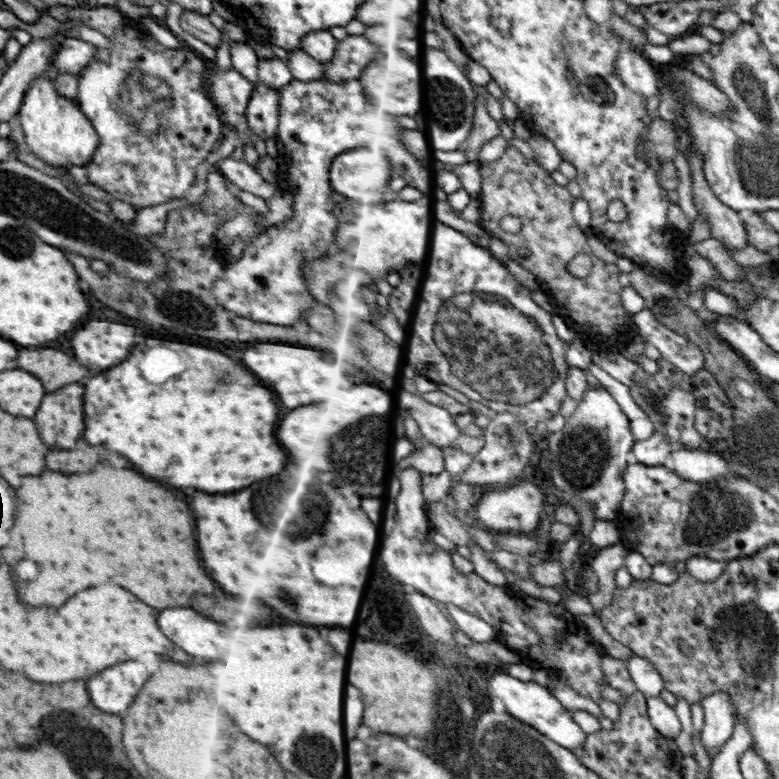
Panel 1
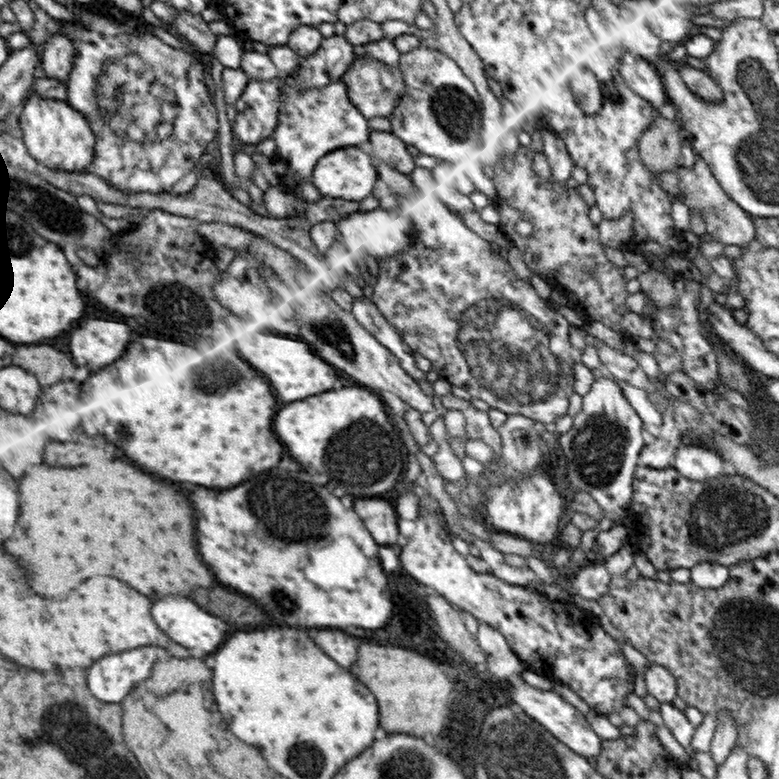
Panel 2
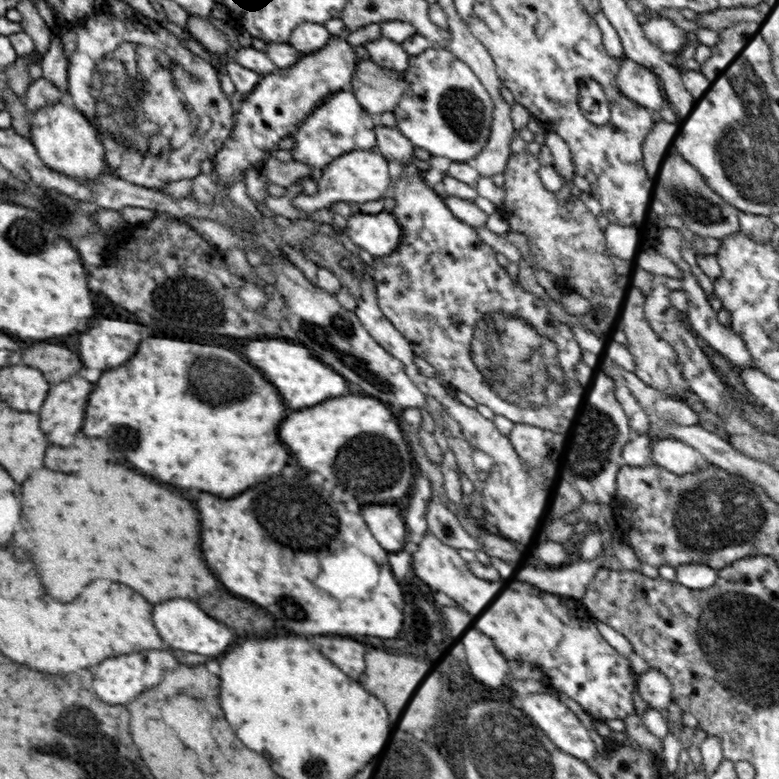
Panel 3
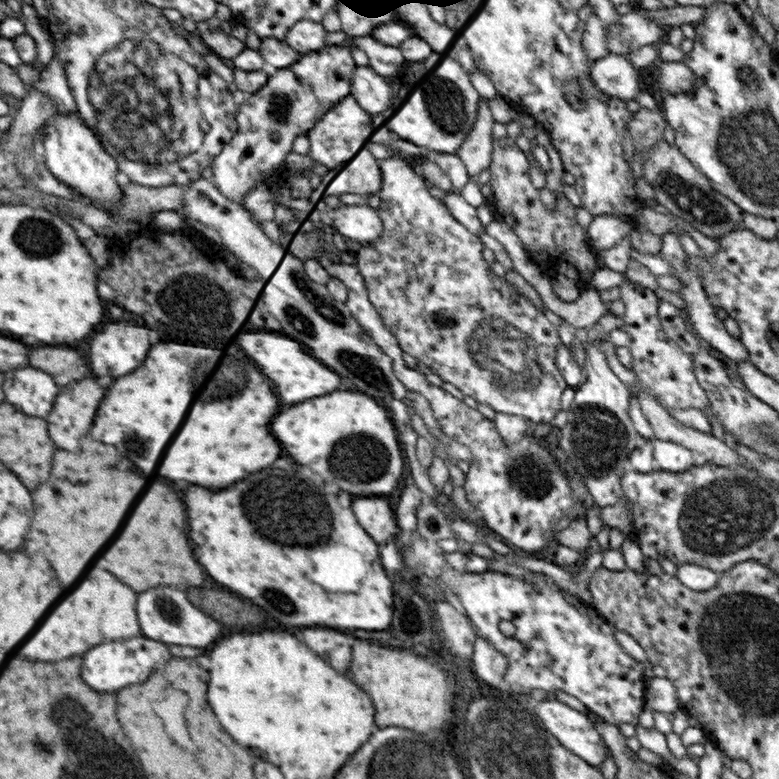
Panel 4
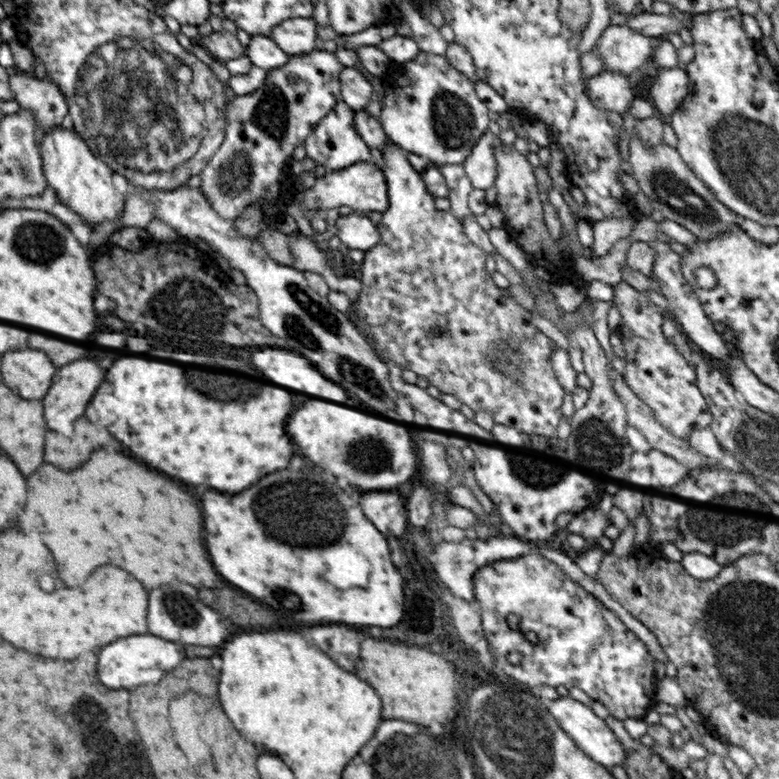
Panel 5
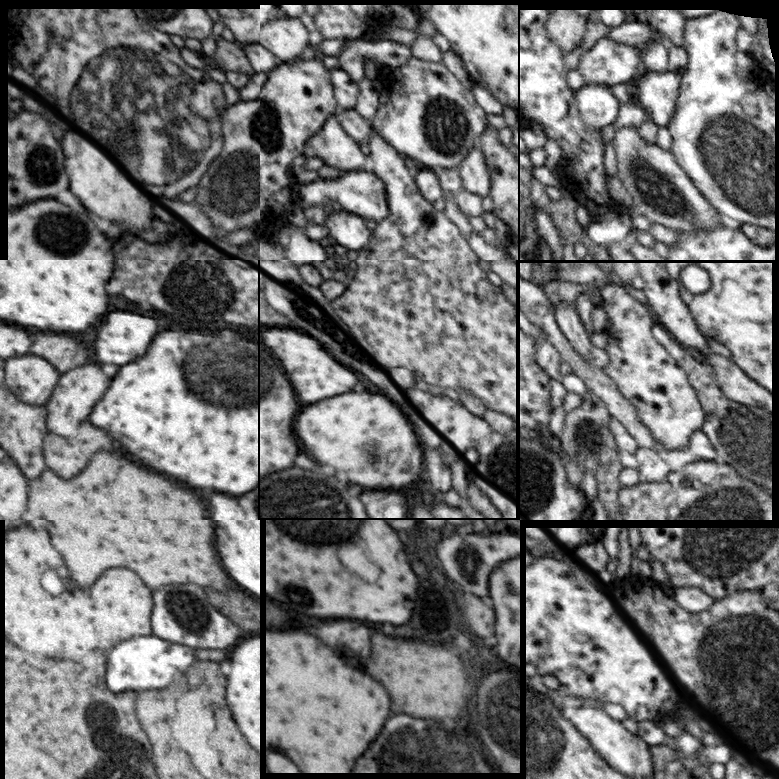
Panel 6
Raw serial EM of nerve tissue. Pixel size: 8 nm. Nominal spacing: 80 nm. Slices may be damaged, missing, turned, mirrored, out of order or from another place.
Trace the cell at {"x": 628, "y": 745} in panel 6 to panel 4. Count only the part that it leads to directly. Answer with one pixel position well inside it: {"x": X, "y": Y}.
{"x": 573, "y": 729}

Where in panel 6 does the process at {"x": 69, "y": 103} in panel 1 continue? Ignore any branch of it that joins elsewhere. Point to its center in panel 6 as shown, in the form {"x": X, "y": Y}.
{"x": 103, "y": 181}

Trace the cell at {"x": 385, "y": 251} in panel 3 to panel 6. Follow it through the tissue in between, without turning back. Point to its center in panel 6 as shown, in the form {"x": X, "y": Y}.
{"x": 347, "y": 230}

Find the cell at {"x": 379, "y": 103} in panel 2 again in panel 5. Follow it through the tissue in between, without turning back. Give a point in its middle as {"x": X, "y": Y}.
{"x": 356, "y": 93}

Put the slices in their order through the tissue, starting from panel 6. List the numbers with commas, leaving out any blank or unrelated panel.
6, 5, 4, 3, 2, 1

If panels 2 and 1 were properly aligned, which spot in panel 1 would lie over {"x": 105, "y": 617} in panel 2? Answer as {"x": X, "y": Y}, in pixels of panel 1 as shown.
{"x": 109, "y": 624}

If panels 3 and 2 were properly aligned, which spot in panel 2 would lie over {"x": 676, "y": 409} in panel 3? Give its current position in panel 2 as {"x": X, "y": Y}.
{"x": 691, "y": 412}

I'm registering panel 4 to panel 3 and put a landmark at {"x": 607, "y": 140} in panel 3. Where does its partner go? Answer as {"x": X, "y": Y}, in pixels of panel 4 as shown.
{"x": 590, "y": 131}

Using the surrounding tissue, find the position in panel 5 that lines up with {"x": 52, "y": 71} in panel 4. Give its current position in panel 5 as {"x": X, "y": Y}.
{"x": 46, "y": 73}

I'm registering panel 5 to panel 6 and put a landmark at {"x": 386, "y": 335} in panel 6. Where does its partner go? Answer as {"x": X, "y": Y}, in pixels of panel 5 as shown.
{"x": 394, "y": 339}

